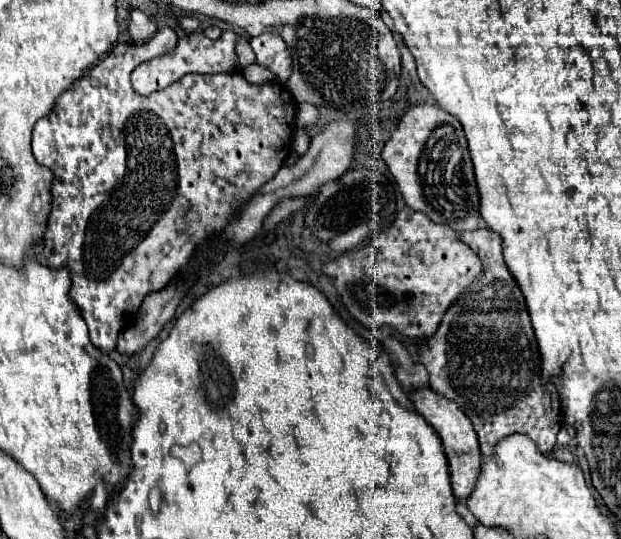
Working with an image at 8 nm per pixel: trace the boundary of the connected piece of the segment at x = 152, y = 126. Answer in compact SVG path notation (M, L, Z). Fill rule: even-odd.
M165 27L156 32L155 36L145 44L133 44L133 42L117 44L103 60L97 62L97 66L93 66L85 76L81 76L77 82L73 82L71 88L65 90L65 94L61 94L57 98L53 112L47 114L45 118L37 120L37 124L33 128L33 142L31 142L33 156L37 158L39 164L47 166L53 172L53 186L51 186L53 208L51 208L49 224L47 224L47 230L43 236L43 240L45 240L43 254L51 268L69 268L71 270L71 280L73 280L71 298L81 308L81 316L87 322L89 336L95 338L95 346L103 352L115 348L117 336L127 326L127 314L137 314L143 298L149 292L165 288L171 282L171 278L183 266L189 264L189 258L195 252L195 248L201 244L201 240L219 232L221 226L227 226L231 222L231 218L235 218L241 212L241 208L251 200L251 196L277 174L277 170L283 166L283 160L289 154L293 132L295 132L297 104L295 104L291 92L285 90L285 86L281 82L269 82L263 86L251 84L245 80L241 70L233 70L227 74L187 74L181 80L173 82L171 86L157 90L149 96L137 94L131 86L131 72L139 64L170 52L176 46L177 39L174 30Z

